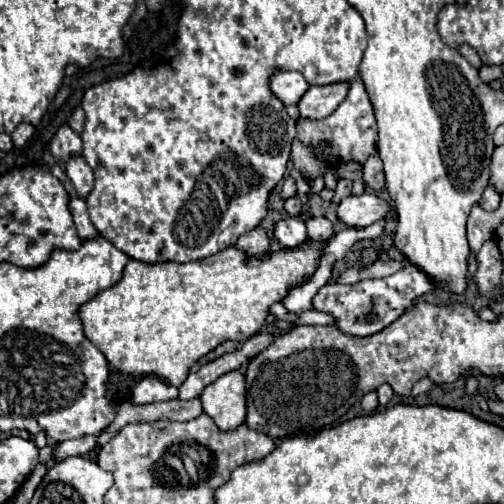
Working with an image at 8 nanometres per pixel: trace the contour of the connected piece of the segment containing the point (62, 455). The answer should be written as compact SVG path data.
M84 436L84 438L78 438L78 440L60 442L60 444L54 446L52 460L58 462L58 460L66 460L68 456L84 456L96 446L96 438L98 436Z

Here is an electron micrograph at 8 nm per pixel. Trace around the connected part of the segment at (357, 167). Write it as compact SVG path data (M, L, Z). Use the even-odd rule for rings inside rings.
M355 161L342 162L337 167L340 178L352 180L354 186L354 194L364 192L366 184L362 180L363 166Z

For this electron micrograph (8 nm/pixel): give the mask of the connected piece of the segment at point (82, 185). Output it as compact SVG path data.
M82 154L80 156L72 156L72 160L66 162L66 174L72 180L78 196L86 198L88 192L92 190L94 174L92 174L92 168L86 164L86 160L84 160Z

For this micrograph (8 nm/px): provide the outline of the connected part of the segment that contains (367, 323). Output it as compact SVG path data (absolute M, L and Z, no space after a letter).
M406 266L400 272L380 280L362 280L350 286L326 284L316 292L312 300L312 308L330 314L334 318L334 326L340 332L362 338L362 336L372 336L384 330L386 326L390 326L400 314L404 314L414 304L416 298L430 292L432 288L434 286L424 272L420 272L416 266Z

